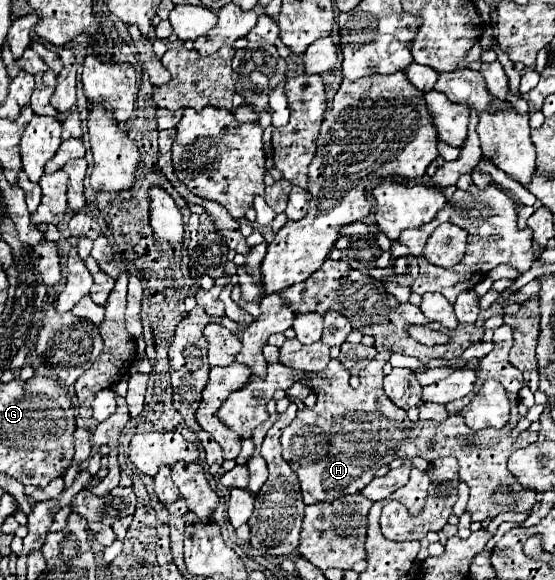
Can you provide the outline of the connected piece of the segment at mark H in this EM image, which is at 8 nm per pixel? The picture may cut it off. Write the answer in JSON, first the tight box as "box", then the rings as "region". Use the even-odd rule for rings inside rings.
{"box":[285,324,537,522],"region":[[[503,324],[495,329],[492,341],[495,344],[493,352],[489,352],[483,360],[479,361],[475,371],[477,381],[486,380],[491,376],[503,385],[511,398],[511,406],[513,406],[511,422],[507,422],[501,430],[485,428],[477,432],[465,424],[461,410],[475,397],[478,388],[462,399],[447,403],[449,417],[443,422],[409,422],[407,416],[401,416],[403,410],[391,406],[389,398],[385,398],[383,392],[381,368],[389,360],[391,352],[377,353],[371,360],[371,364],[367,366],[367,370],[363,370],[359,376],[351,376],[349,370],[341,366],[339,360],[331,360],[323,372],[311,374],[313,392],[315,396],[319,396],[319,422],[303,422],[303,430],[297,430],[299,436],[295,436],[295,442],[291,442],[291,458],[285,458],[291,464],[293,472],[297,472],[299,476],[303,502],[305,504],[317,504],[323,500],[331,502],[347,494],[357,494],[373,480],[373,472],[377,472],[381,466],[389,464],[395,458],[421,456],[427,462],[431,462],[441,456],[455,456],[463,468],[463,480],[471,488],[471,502],[467,504],[467,512],[471,514],[471,520],[483,522],[485,518],[493,518],[499,512],[507,512],[507,510],[529,512],[531,506],[535,504],[537,494],[533,490],[527,492],[521,486],[521,482],[517,482],[511,476],[511,472],[507,470],[507,458],[515,450],[525,448],[533,440],[537,440],[537,432],[525,430],[517,438],[509,436],[513,424],[521,418],[517,396],[523,384],[523,376],[508,361],[509,351],[513,345],[511,327]],[[359,414],[361,414],[361,422],[359,422]],[[319,434],[327,434],[327,436],[319,436]],[[501,484],[509,484],[513,492],[521,494],[521,500],[513,506],[493,504],[491,492]]]}

